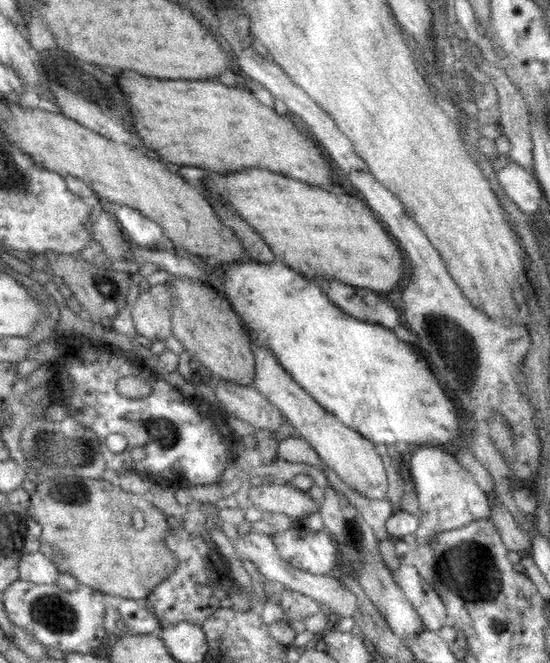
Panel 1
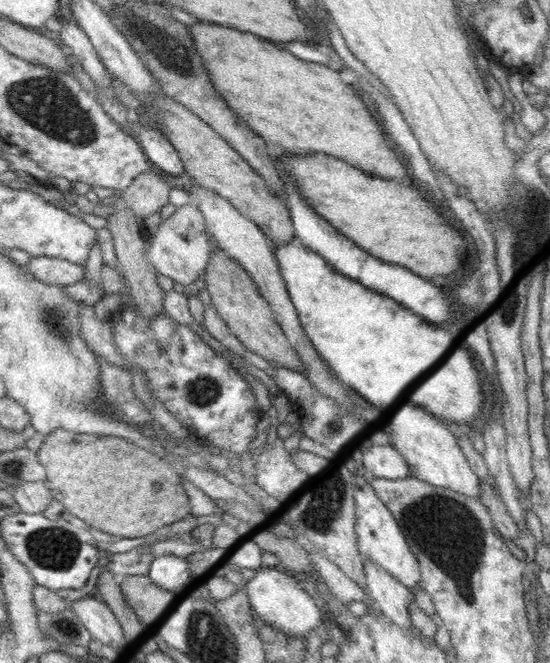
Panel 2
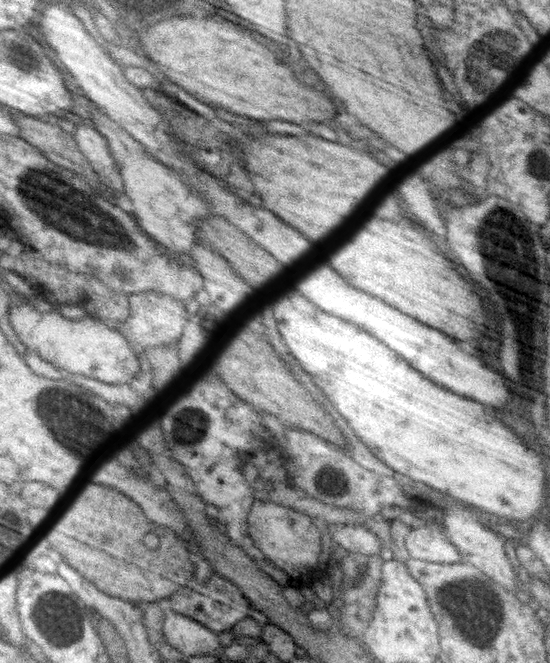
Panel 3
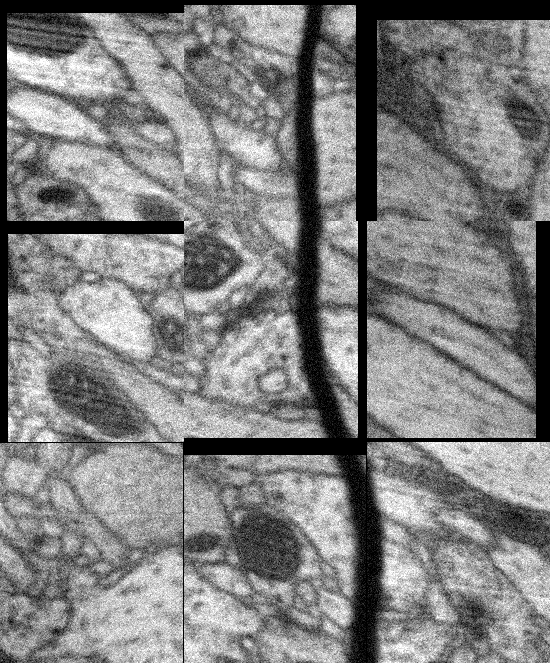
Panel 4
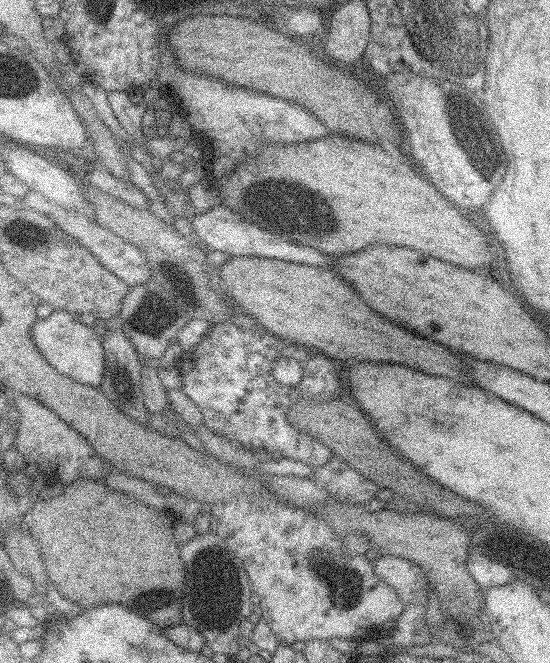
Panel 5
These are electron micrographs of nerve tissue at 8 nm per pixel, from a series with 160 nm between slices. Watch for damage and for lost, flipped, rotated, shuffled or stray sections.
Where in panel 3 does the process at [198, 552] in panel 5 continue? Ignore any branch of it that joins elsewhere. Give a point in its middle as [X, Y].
[216, 606]

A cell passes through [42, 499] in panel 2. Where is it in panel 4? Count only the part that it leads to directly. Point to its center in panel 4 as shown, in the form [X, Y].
[26, 478]

